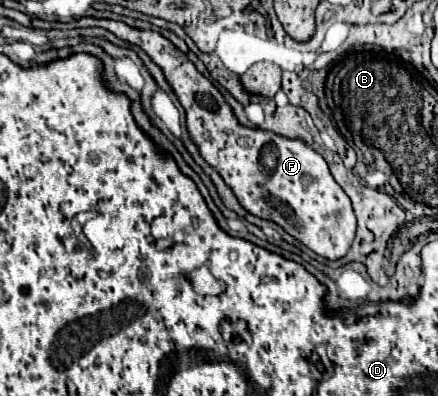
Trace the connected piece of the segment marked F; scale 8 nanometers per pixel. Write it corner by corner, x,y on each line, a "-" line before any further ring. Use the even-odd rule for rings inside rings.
81,17
67,23
73,27
103,27
119,39
139,45
149,57
163,67
167,81
187,113
187,127
191,139
197,143
203,159
213,165
225,183
235,191
239,203
261,219
275,221
289,235
299,239
311,251
325,259
343,257
355,235
355,215
349,197
333,179
325,159
315,153
299,137
283,137
265,129
243,127
229,107
223,93
203,77
197,67
179,51
167,37
149,29
135,29
123,21

